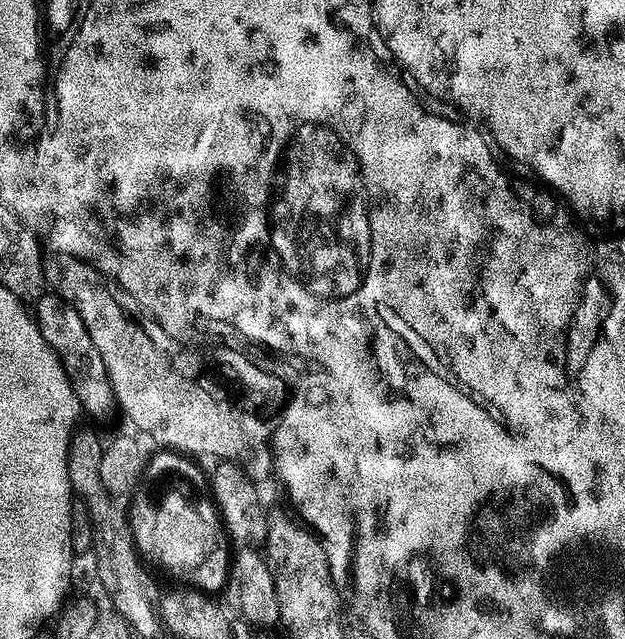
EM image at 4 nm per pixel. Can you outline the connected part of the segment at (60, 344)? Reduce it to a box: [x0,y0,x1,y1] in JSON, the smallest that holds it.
[34,294,117,416]

